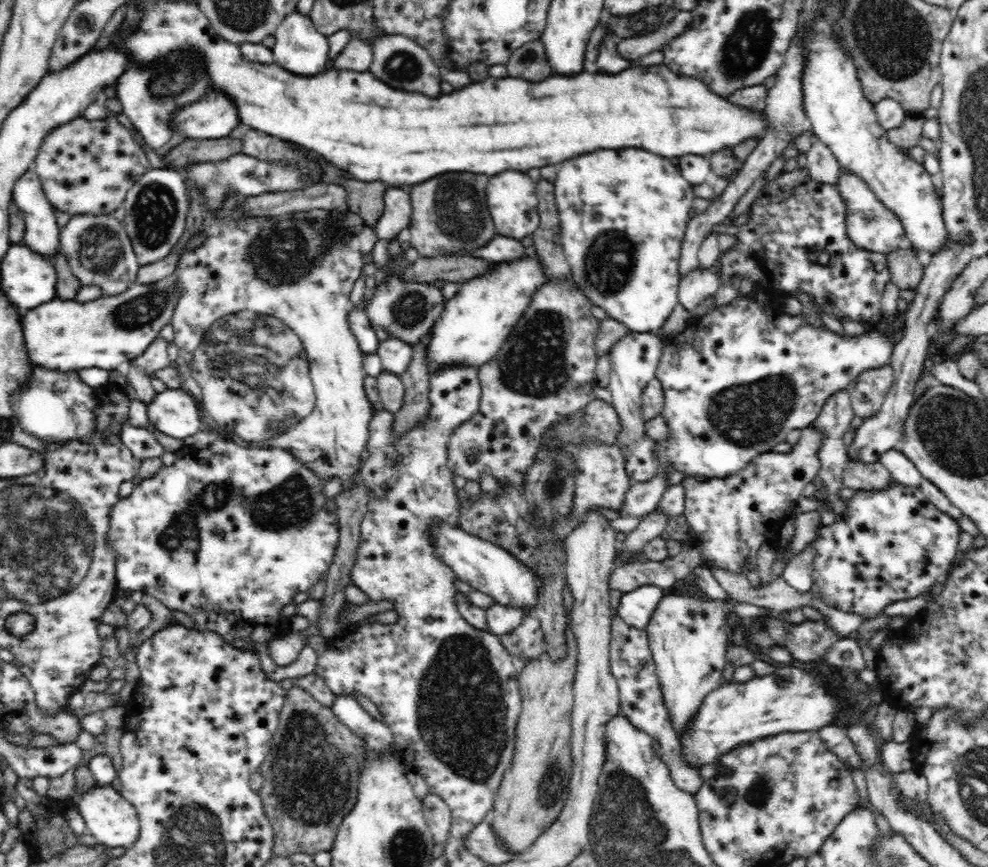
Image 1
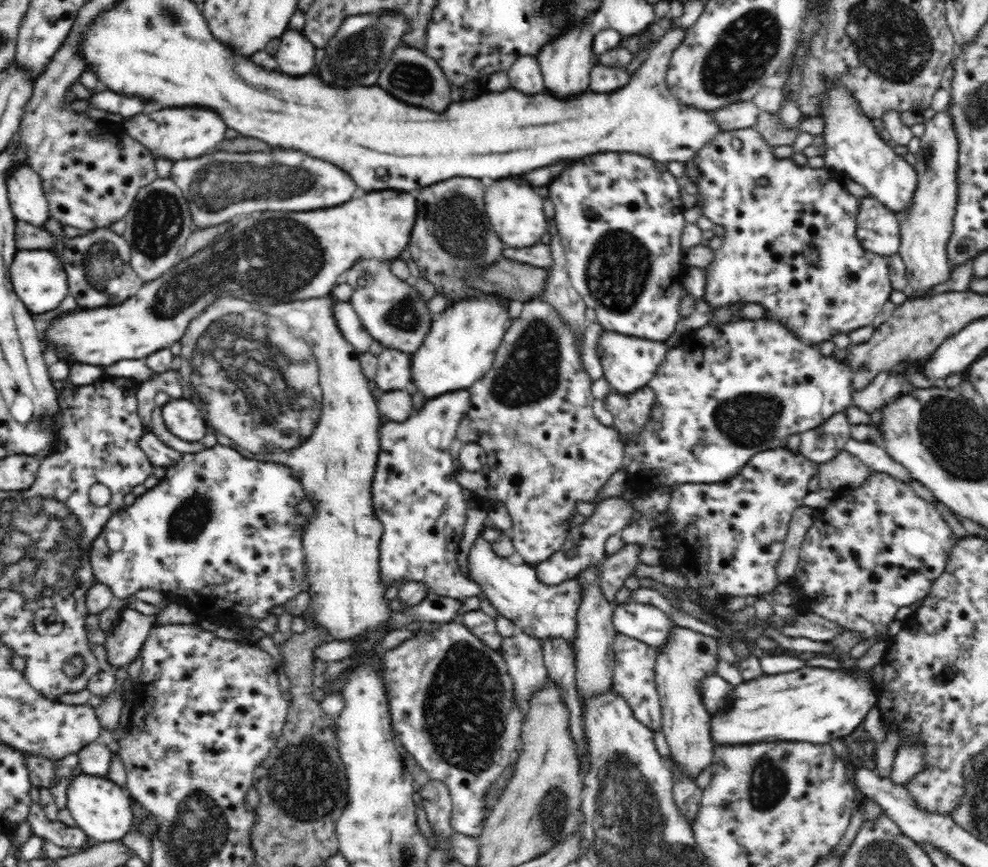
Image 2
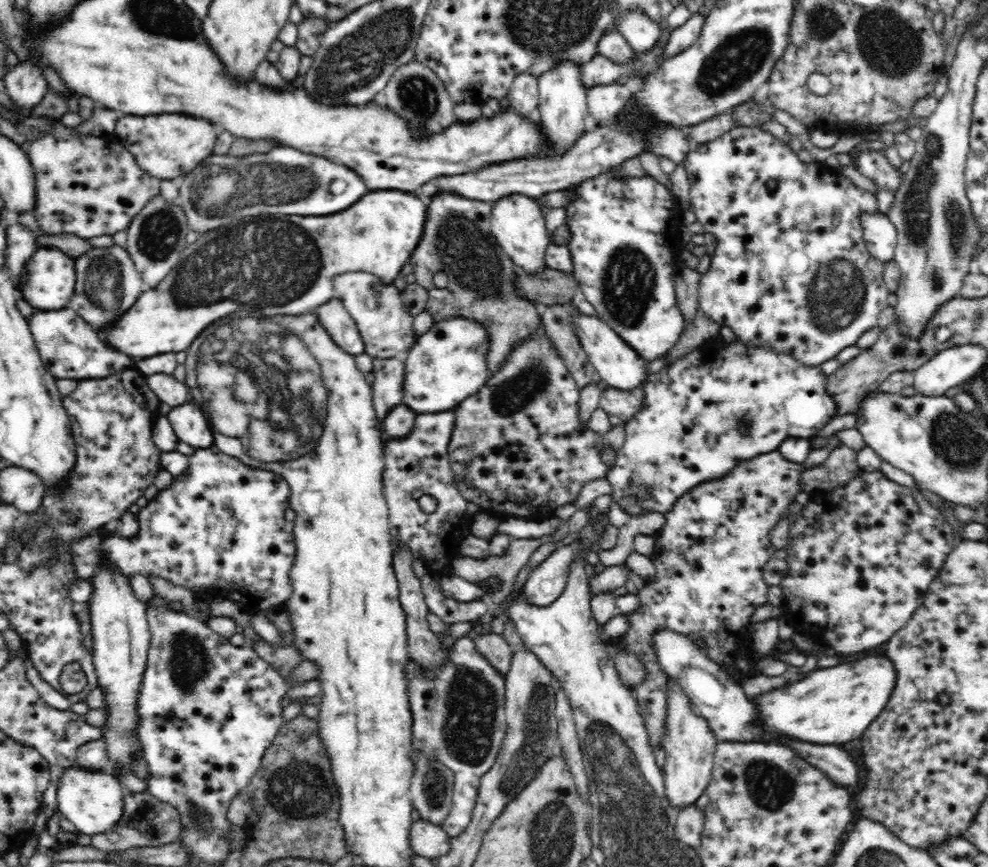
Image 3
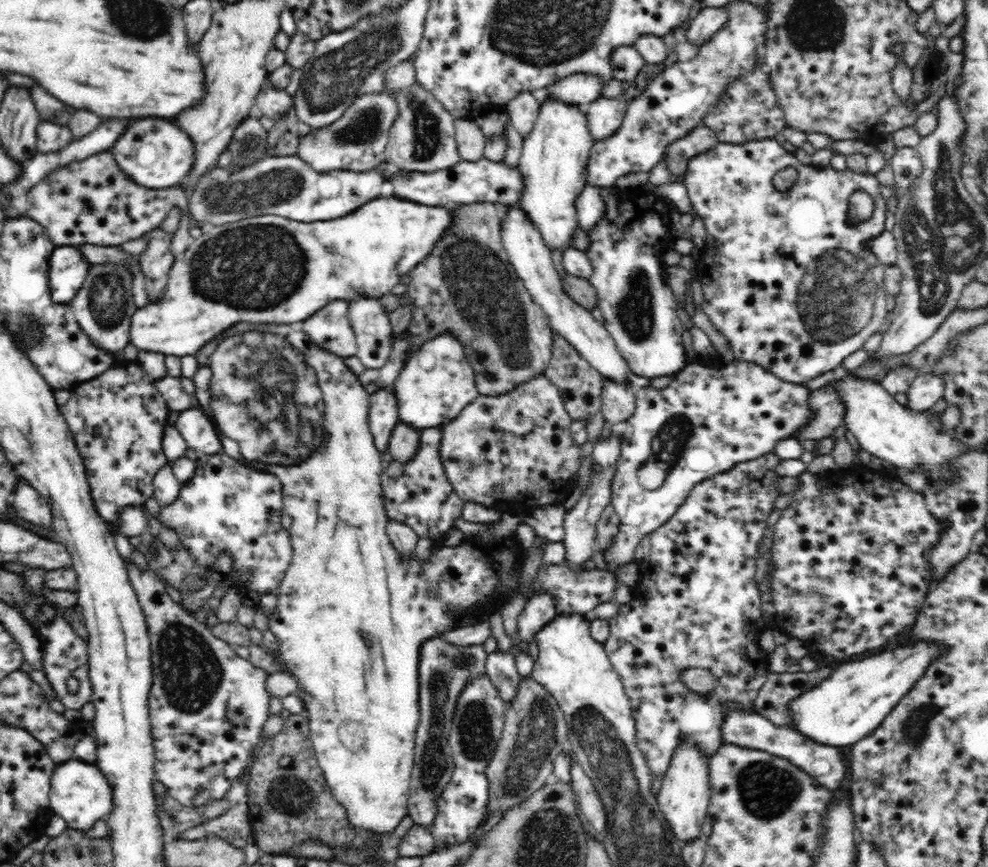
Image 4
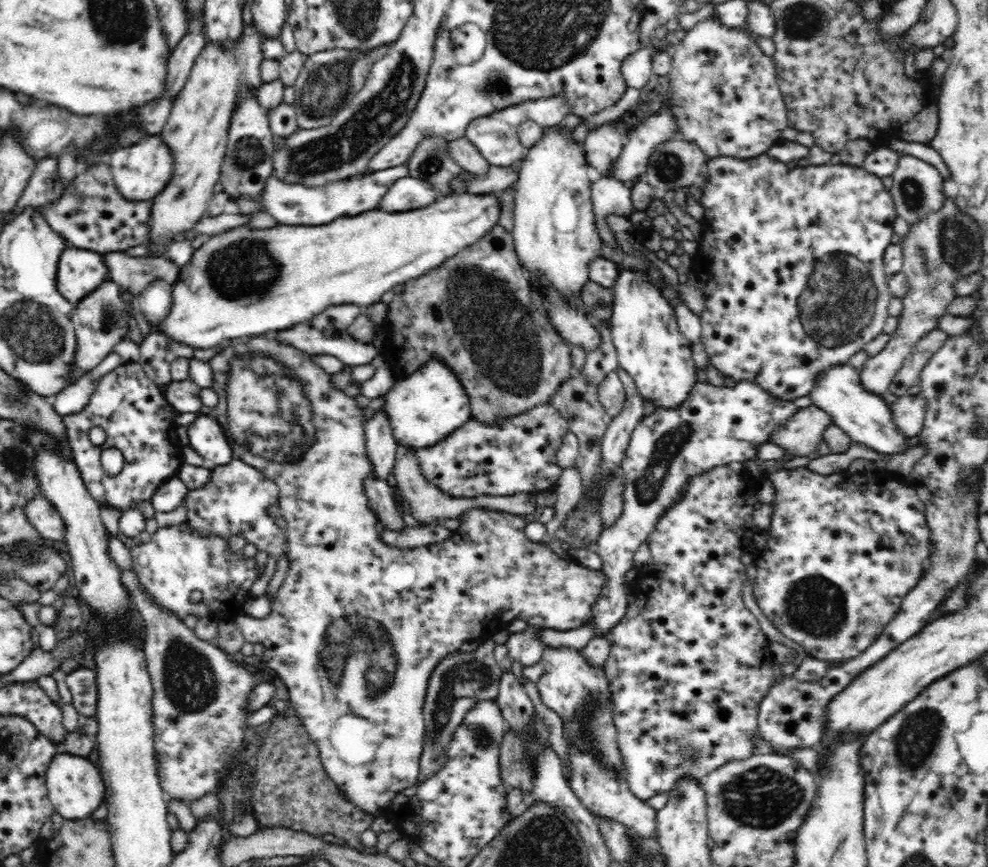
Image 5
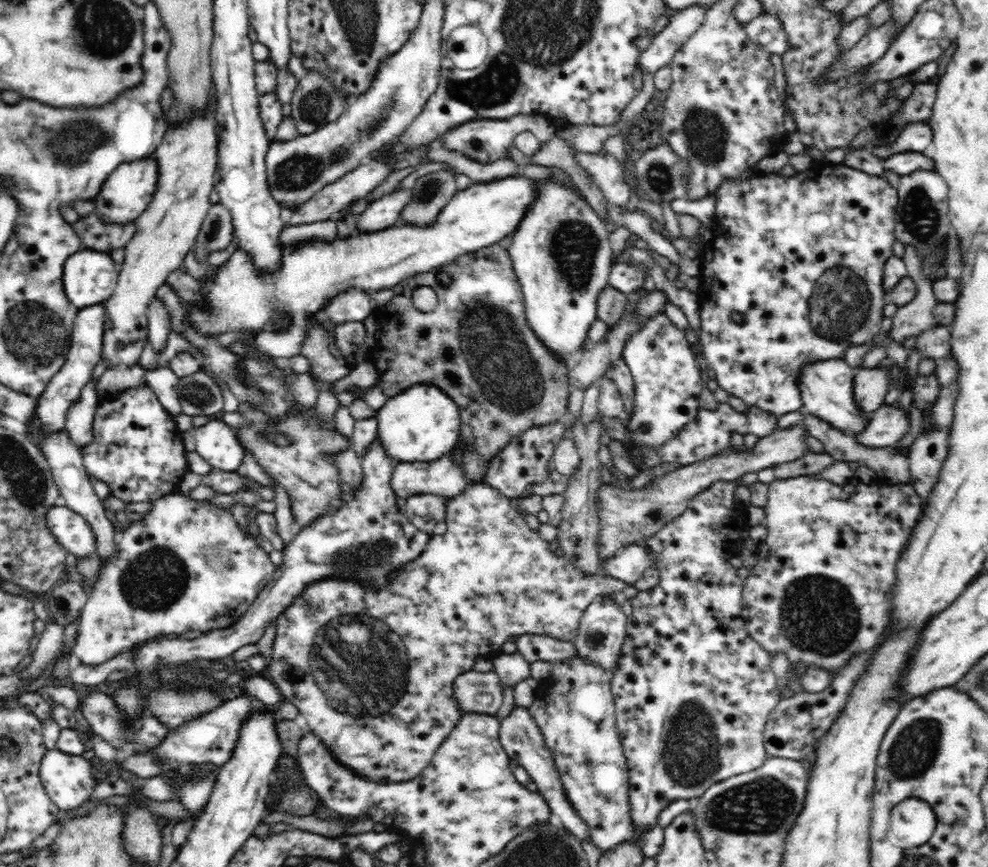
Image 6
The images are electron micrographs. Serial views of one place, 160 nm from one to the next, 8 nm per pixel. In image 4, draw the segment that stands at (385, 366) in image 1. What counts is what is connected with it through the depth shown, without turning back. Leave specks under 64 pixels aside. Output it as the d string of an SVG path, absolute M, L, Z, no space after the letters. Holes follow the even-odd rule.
M380 388L369 396L368 422L378 452L388 452L392 428L399 422L393 388Z

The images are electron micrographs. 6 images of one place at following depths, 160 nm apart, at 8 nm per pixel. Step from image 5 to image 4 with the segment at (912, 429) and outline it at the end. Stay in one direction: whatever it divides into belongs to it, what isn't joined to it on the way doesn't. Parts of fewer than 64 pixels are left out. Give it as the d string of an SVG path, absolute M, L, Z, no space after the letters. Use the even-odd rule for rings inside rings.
M919 374L914 378L914 382L910 384L910 388L907 390L907 407L911 408L914 412L924 412L929 410L943 398L944 383L941 377L938 375Z

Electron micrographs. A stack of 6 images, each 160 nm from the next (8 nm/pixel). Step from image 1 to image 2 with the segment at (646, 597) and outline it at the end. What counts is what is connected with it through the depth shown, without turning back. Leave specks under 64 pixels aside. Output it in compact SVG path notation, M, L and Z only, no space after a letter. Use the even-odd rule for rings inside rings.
M633 601L615 605L612 622L617 633L644 642L657 652L669 642L675 624L662 610Z

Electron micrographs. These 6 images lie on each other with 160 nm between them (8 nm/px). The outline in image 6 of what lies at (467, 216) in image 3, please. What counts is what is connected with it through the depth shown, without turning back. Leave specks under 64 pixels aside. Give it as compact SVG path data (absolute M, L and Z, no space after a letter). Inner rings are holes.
M494 244L489 247L480 248L476 252L468 252L463 255L457 256L452 262L444 265L444 268L440 267L440 270L432 269L430 272L415 274L412 277L408 277L401 282L403 291L400 295L395 295L390 301L388 312L381 320L388 322L388 328L386 328L386 335L382 338L382 344L384 346L392 346L392 348L380 348L379 350L372 351L368 356L368 361L372 362L378 371L379 386L381 391L387 394L388 398L404 392L406 388L414 386L414 384L431 384L437 386L444 394L447 394L457 405L460 411L461 427L459 432L459 442L465 444L462 451L456 451L453 454L453 461L464 471L466 478L473 480L474 483L479 482L480 478L486 476L486 470L488 470L488 464L490 460L502 450L508 446L508 442L518 436L520 432L532 428L532 426L544 426L544 424L552 424L552 422L558 422L564 412L567 410L568 398L572 391L569 385L570 379L568 379L568 372L570 368L564 357L558 357L556 353L550 352L547 346L534 334L534 331L529 327L526 315L525 304L523 301L523 294L521 294L521 286L517 279L516 273L513 271L511 258L506 249L500 247L498 244ZM436 272L446 272L452 276L452 286L442 286L436 282ZM428 286L435 290L437 294L438 304L433 311L420 312L420 310L413 307L412 295L414 290L420 287Z

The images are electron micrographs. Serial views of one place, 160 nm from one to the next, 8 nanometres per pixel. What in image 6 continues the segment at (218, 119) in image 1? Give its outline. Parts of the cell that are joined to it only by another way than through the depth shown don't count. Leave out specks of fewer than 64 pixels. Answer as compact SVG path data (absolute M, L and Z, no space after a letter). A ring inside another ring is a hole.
M154 156L120 164L108 175L94 200L95 212L106 224L126 225L135 222L152 202L158 180L158 162Z

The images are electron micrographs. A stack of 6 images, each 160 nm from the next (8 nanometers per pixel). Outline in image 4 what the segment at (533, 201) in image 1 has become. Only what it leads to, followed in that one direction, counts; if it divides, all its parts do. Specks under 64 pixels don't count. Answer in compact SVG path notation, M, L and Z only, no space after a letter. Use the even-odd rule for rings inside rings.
M517 205L502 218L501 242L509 261L515 268L518 276L524 281L524 286L531 294L533 301L541 308L541 311L548 317L553 332L557 332L564 340L567 340L604 378L626 383L628 376L632 374L630 366L623 356L618 352L614 339L606 330L604 323L596 321L596 318L570 299L562 289L562 281L558 271L554 267L550 249L544 245L544 239L538 229L532 225L527 214Z

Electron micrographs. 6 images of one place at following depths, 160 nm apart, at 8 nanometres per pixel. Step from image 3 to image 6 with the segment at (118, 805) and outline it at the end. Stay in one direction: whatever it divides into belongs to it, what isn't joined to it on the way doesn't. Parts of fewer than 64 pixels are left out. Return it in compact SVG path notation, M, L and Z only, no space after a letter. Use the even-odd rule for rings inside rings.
M47 749L39 775L52 802L65 812L77 809L90 798L97 785L88 755L72 755Z

